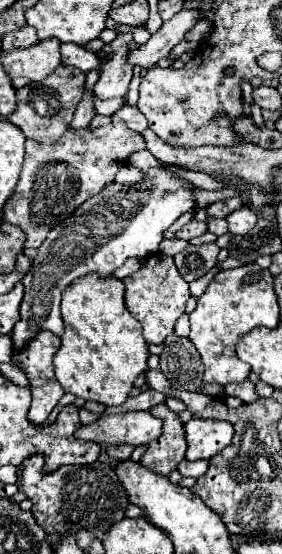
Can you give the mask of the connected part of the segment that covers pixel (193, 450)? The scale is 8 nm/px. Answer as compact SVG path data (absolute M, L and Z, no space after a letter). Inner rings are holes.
M191 419L185 423L187 433L187 459L211 459L233 439L233 425L227 421Z

